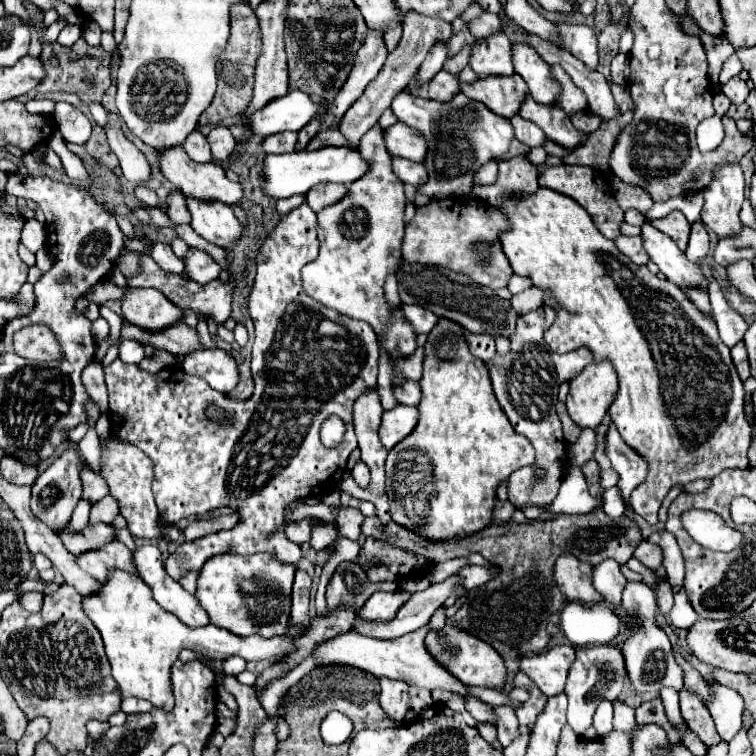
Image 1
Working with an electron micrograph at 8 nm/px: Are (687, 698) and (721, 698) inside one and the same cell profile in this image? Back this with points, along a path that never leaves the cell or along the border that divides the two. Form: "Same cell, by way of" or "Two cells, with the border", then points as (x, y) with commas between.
Two cells, with the border (706, 704), (708, 710), (710, 711), (710, 716), (712, 716), (713, 718), (715, 729), (718, 731), (718, 734), (720, 734), (720, 738), (723, 741)

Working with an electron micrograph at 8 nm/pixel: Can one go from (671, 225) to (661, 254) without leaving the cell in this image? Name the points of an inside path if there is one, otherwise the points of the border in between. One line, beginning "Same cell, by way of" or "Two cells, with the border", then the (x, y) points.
Two cells, with the border (652, 223), (654, 228), (669, 236), (669, 239), (672, 239), (673, 243), (676, 243), (681, 251), (685, 251)

